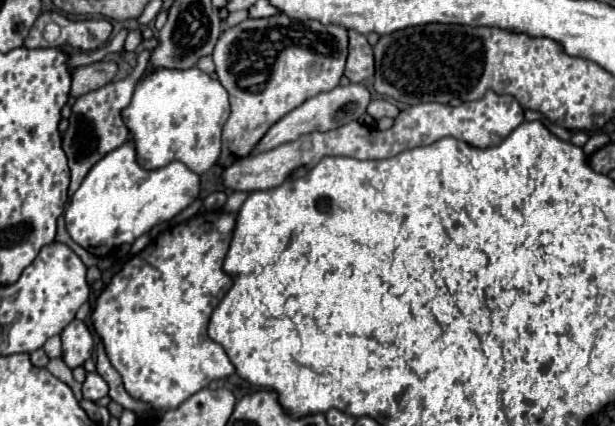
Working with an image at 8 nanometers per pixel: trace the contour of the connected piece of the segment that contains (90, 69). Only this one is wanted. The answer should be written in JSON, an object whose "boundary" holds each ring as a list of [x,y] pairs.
{"boundary":[[[99,61],[87,67],[77,67],[73,69],[71,95],[81,97],[85,93],[99,89],[103,83],[111,83],[115,73],[117,73],[117,65],[113,61]]]}

